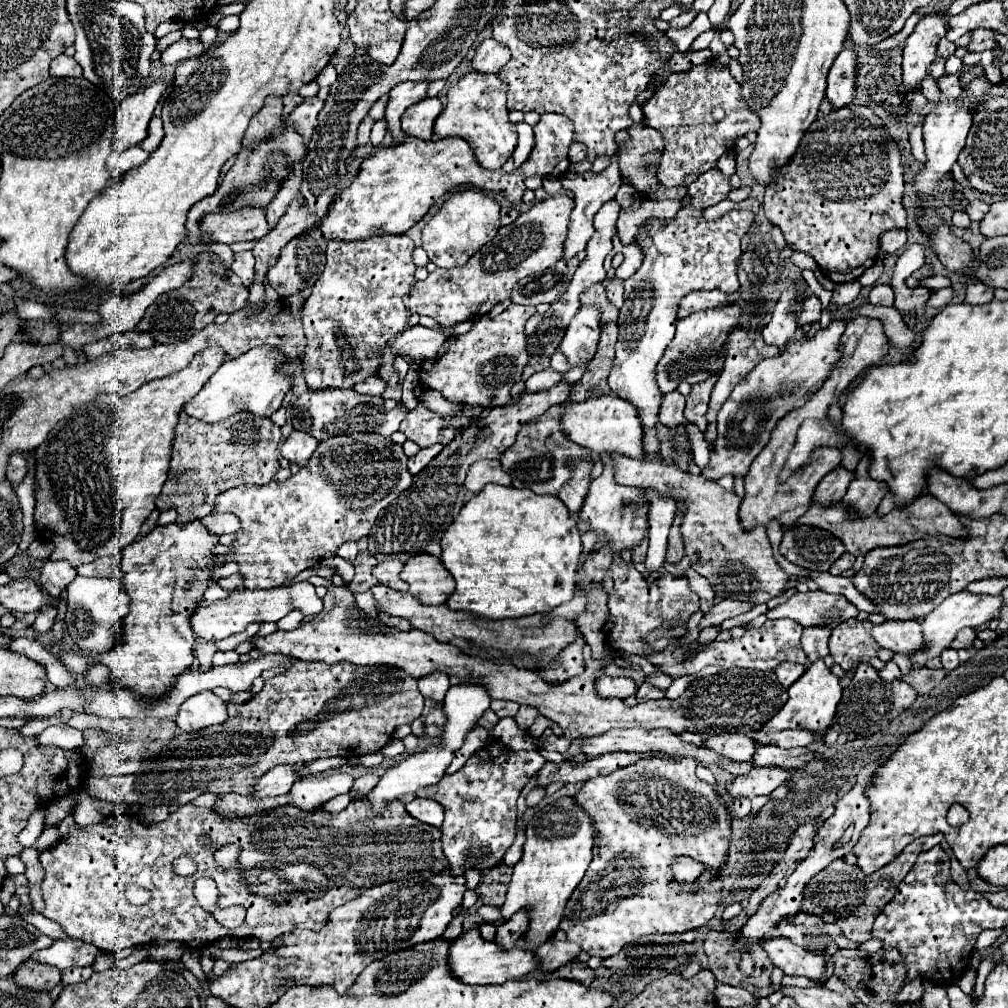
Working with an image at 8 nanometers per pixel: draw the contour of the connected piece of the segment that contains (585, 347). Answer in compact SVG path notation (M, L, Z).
M580 307L578 315L574 315L572 323L566 329L560 349L572 367L584 365L592 361L598 339L600 339L600 311L596 307Z

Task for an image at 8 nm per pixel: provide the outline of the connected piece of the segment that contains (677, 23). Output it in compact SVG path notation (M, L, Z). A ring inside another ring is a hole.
M694 9L682 11L678 17L674 17L674 19L670 21L670 27L688 27L688 25L692 23L692 19L696 17L696 13L698 13L698 11L694 11Z

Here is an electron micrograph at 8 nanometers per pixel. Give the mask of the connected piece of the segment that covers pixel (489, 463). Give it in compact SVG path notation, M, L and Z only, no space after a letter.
M482 459L474 465L470 465L464 487L472 493L480 493L484 485L498 483L498 485L510 485L510 477L502 471L502 465L492 459Z

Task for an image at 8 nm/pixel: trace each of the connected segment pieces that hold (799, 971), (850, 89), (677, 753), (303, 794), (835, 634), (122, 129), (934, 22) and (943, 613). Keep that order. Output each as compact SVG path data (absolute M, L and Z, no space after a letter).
M768 937L762 941L762 949L768 953L774 967L786 975L804 975L814 981L824 981L824 957L820 953L806 951L794 945L788 937Z
M846 47L834 59L830 73L828 73L826 97L830 99L834 109L852 103L852 99L856 95L856 77L858 77L856 51L852 47Z
M618 729L618 731L608 731L608 733L602 733L602 735L584 739L580 747L582 747L582 751L588 757L598 757L598 755L604 755L604 753L614 753L614 751L626 751L626 753L646 755L646 759L654 759L658 755L674 759L674 761L692 757L692 759L696 759L702 765L720 765L728 773L746 773L746 771L750 771L754 767L752 763L746 763L746 761L742 761L742 763L740 761L730 761L730 759L722 757L718 751L712 751L708 747L696 747L692 743L686 743L686 741L680 739L680 735L670 733L666 729L658 729L658 731L646 731L646 729Z
M326 773L300 779L290 789L290 805L302 811L316 811L336 795L350 791L354 777L348 773Z
M848 619L832 629L830 635L830 655L834 661L848 671L862 657L874 657L878 651L878 643L874 643L870 635L870 621Z
M156 79L142 91L126 97L118 104L114 116L114 145L112 149L126 149L140 145L148 135L148 121L166 91L166 81Z
M930 13L918 21L912 35L904 45L904 61L902 61L902 85L910 91L920 91L922 81L930 75L930 63L936 59L938 41L946 35L946 21L940 13Z
M962 591L962 593L954 593L950 597L946 597L932 613L928 613L924 619L922 619L922 633L924 633L924 649L922 651L916 651L912 655L908 655L910 663L912 663L912 669L916 667L922 667L926 665L928 659L934 659L934 657L940 657L940 653L944 649L950 647L950 643L954 641L956 633L964 627L980 627L984 625L988 619L996 619L1000 617L1000 607L1002 607L1002 599L996 595L996 597L980 597L980 595L974 595L970 591Z

